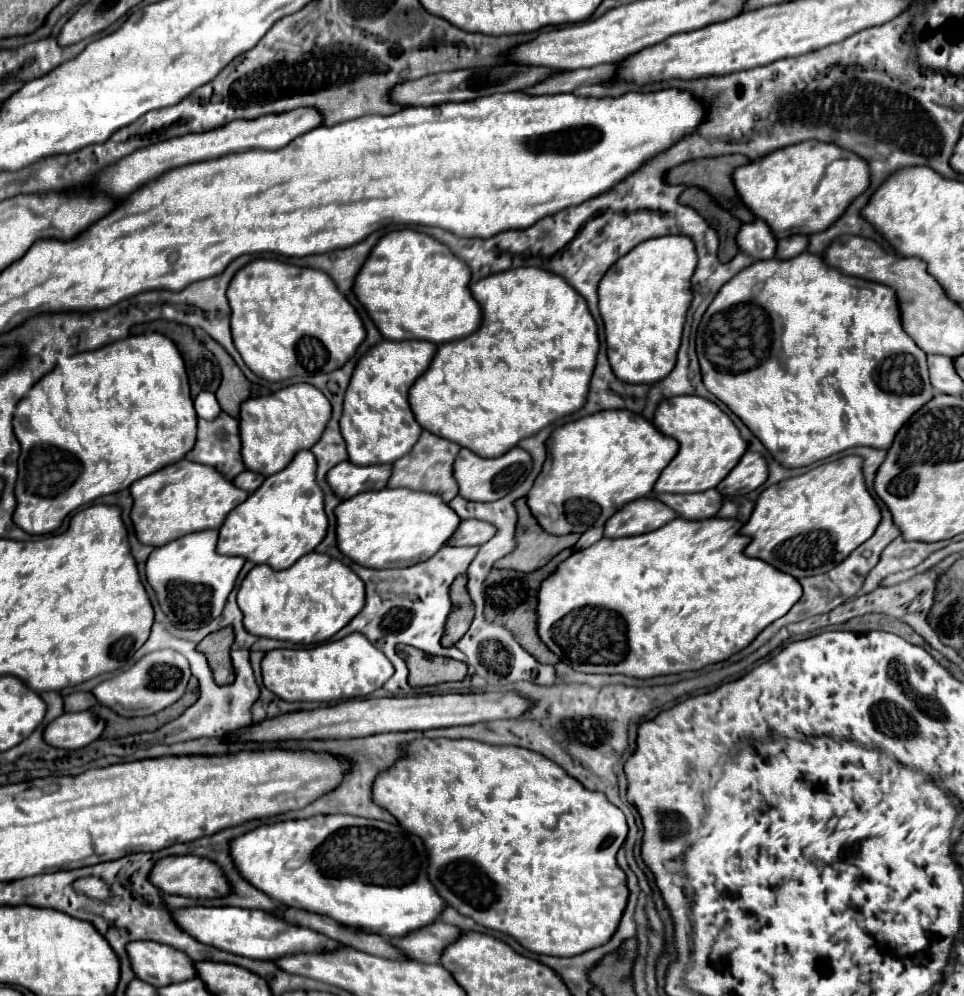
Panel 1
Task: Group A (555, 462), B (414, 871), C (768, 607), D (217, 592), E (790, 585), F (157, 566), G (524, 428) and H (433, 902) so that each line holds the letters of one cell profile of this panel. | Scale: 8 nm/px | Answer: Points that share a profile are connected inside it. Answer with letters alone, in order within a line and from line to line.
A
B H
C E
D F
G

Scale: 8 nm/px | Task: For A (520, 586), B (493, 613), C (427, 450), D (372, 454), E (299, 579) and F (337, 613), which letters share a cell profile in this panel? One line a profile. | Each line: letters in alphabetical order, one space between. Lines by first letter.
A B
C
D
E F

